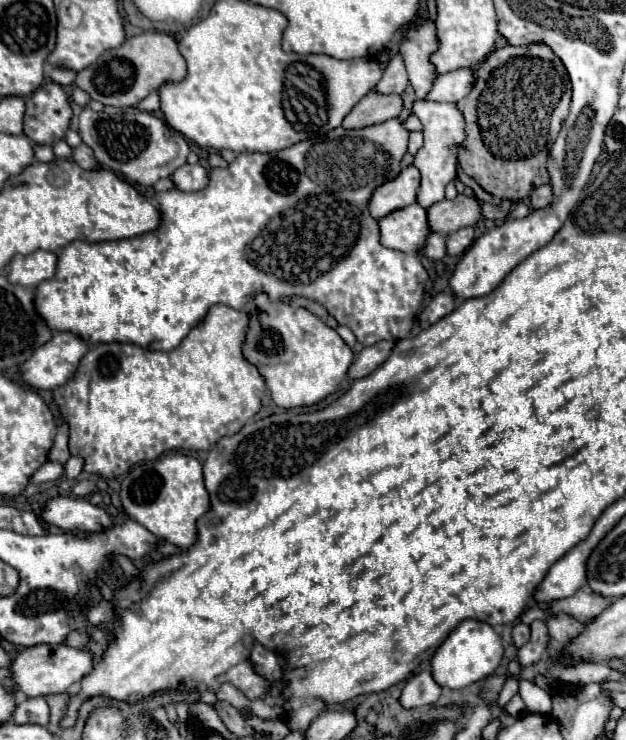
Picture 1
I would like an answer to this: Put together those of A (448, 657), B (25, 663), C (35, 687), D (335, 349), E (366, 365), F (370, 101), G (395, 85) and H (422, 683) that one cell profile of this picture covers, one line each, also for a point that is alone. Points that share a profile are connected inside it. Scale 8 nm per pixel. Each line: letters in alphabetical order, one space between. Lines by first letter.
A
B C
D
E
F
G
H

